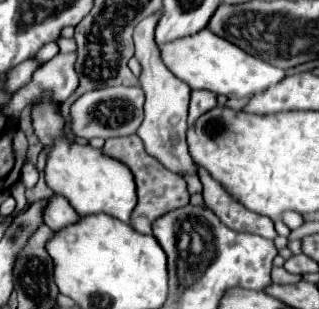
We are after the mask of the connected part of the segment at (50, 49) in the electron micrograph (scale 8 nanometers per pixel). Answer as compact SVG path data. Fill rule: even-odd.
M47 42L47 44L41 48L41 52L37 52L37 58L35 58L35 60L39 60L39 62L43 64L43 62L51 60L51 58L53 58L57 52L59 52L57 42Z

